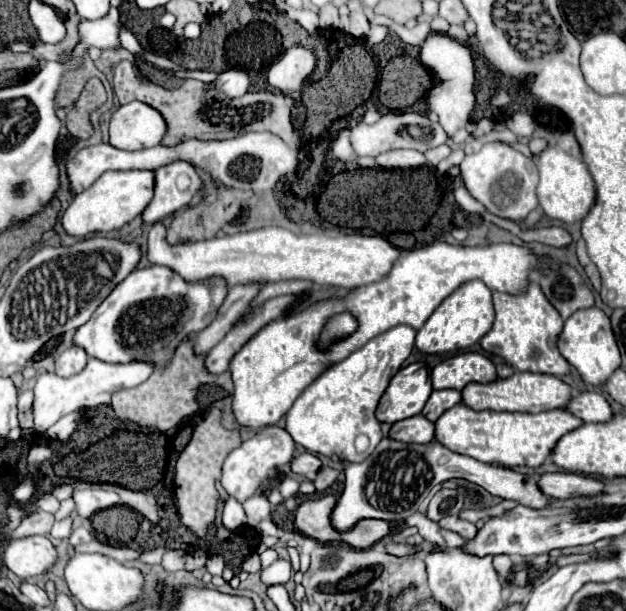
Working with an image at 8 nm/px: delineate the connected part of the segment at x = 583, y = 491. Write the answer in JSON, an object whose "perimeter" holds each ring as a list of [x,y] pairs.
{"perimeter":[[[557,472],[543,474],[539,478],[539,488],[549,498],[575,498],[575,496],[597,496],[605,490],[605,482],[599,478],[573,474],[573,472]]]}

